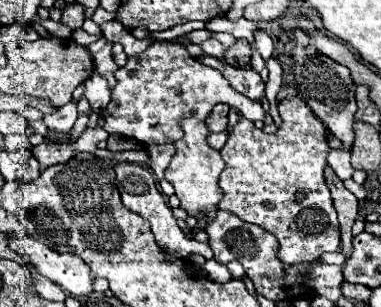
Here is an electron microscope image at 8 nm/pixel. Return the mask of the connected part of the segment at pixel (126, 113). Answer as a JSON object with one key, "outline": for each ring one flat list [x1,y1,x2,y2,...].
{"outline":[[154,41,144,53,128,57,128,63,116,71,116,87,104,109,104,131,110,135,134,139,142,145,174,143,182,137,180,121,194,117,204,121,216,103,236,107,252,122,264,121,266,111,260,101,252,101,232,89,226,77,194,59,186,45,178,41]]}

